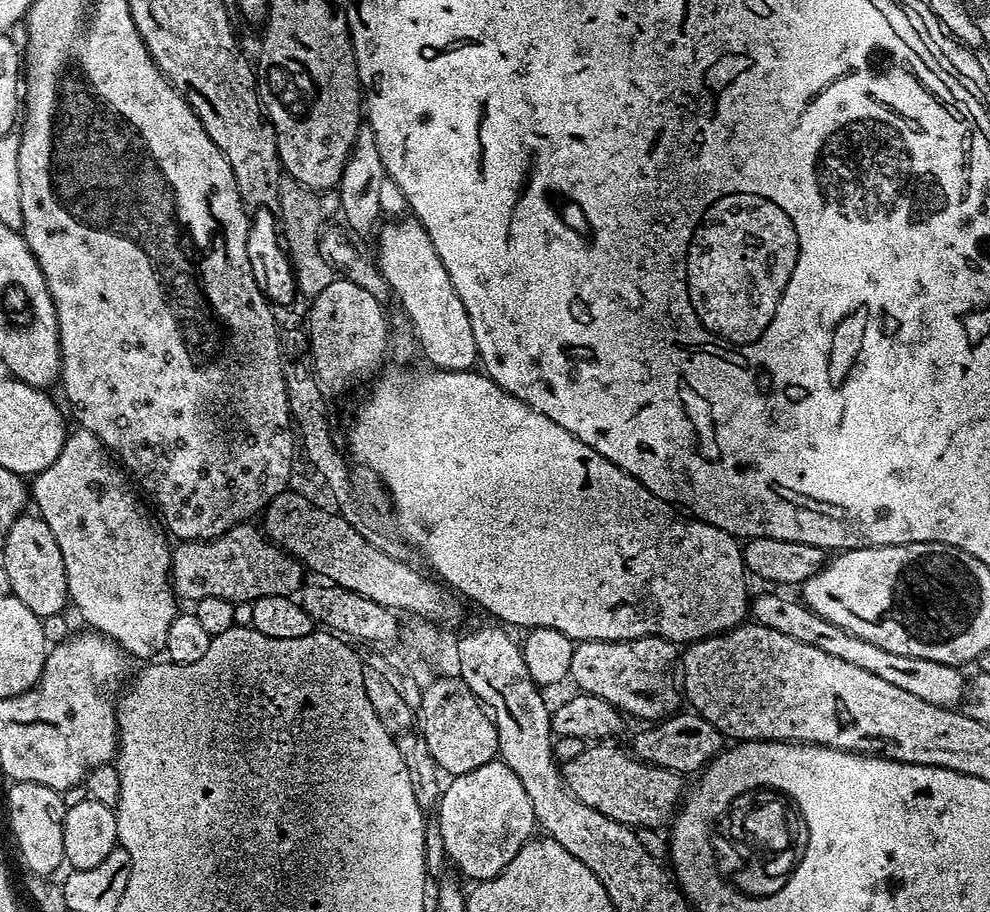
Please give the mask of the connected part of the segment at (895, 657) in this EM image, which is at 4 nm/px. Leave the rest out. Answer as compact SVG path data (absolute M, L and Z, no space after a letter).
M768 590L772 592L760 592L751 597L750 612L759 623L771 628L782 630L784 634L790 634L810 645L816 645L820 650L826 650L828 654L834 654L836 658L843 658L854 666L862 666L864 670L870 670L872 674L878 674L886 682L894 682L894 686L909 691L910 694L922 698L922 702L930 702L934 706L950 708L961 703L963 692L966 688L966 680L963 680L961 669L955 664L943 664L942 662L930 662L926 658L914 658L902 654L890 654L890 650L882 650L882 646L874 646L874 642L866 642L854 634L850 634L844 628L839 628L834 622L822 618L817 612L812 611L803 599L792 596L783 596L783 591Z

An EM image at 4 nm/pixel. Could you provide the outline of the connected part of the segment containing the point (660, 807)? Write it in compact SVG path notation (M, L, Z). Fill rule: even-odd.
M611 743L593 744L596 744L593 748L570 757L564 766L562 764L565 788L586 806L614 818L619 824L639 826L641 829L659 829L660 823L664 819L667 821L681 803L681 777L669 768L640 759L631 751L611 748L608 745Z

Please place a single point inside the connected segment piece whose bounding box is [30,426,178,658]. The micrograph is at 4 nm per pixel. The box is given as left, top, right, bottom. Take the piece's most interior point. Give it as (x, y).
(118, 566)

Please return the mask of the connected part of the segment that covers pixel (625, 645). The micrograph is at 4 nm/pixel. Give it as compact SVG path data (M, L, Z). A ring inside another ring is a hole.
M638 636L628 640L581 640L573 647L568 676L586 696L597 696L629 717L637 716L640 722L656 722L667 717L676 707L678 684L672 681L672 671L678 668L677 645L665 636Z

